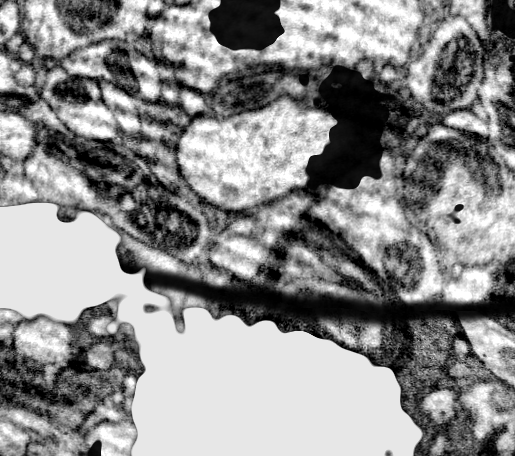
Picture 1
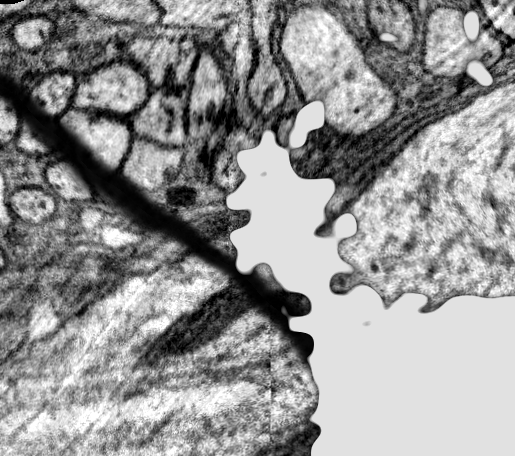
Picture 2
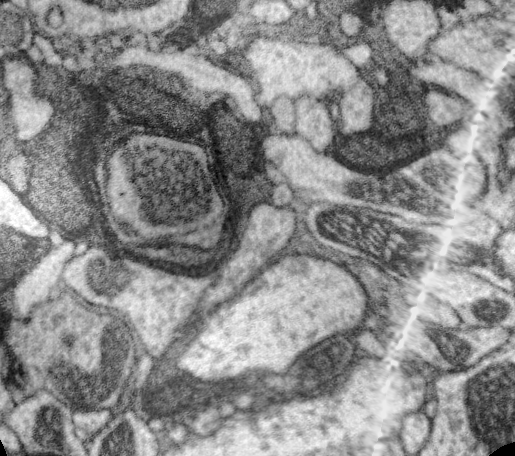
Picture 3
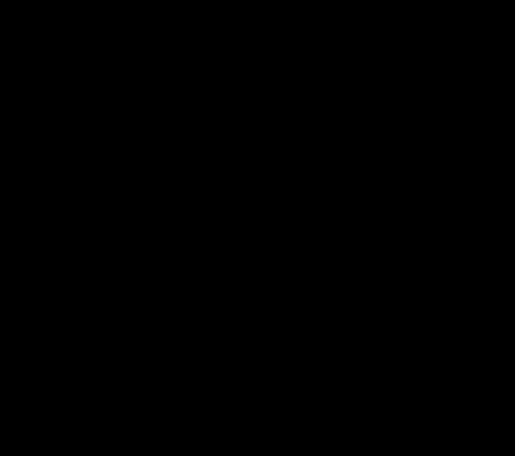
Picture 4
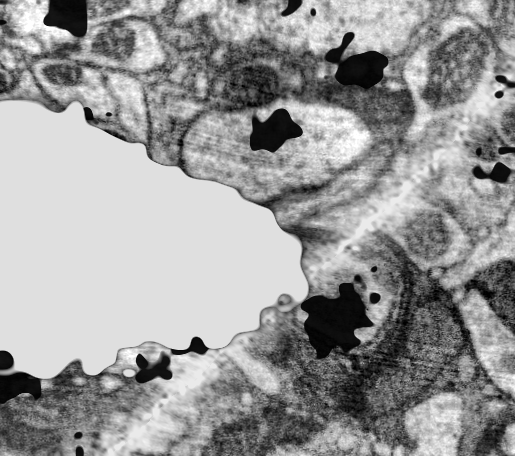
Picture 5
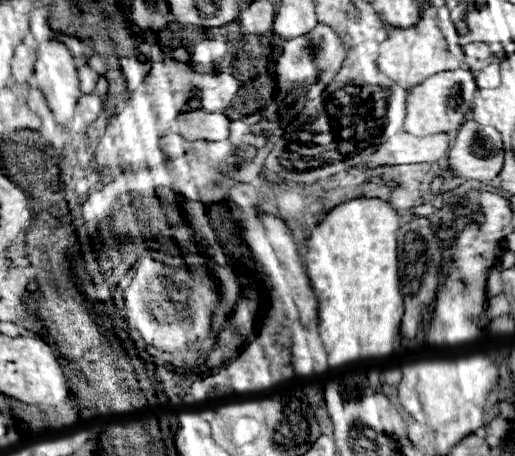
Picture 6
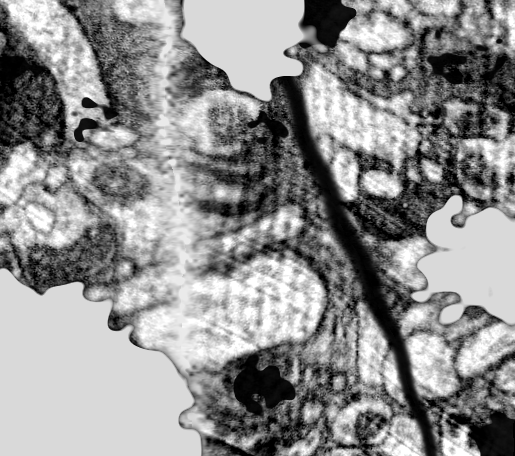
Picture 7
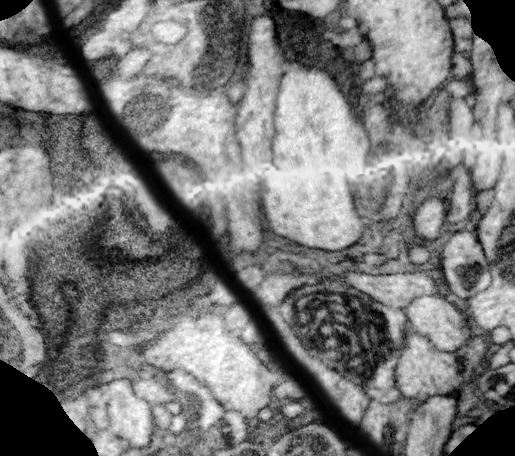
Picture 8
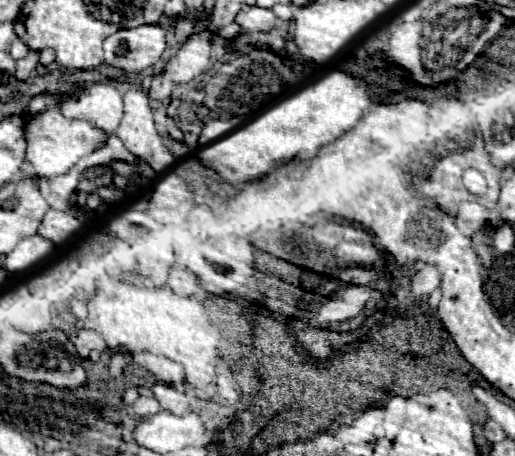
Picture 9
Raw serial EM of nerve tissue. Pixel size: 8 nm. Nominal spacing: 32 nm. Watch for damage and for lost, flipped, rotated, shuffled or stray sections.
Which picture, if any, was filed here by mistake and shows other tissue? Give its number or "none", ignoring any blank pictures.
2

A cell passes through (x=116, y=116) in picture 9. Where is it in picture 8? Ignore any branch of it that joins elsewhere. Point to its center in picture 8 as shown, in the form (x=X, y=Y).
(x=435, y=317)

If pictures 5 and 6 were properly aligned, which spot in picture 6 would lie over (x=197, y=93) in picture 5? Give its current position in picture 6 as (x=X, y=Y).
(x=414, y=206)

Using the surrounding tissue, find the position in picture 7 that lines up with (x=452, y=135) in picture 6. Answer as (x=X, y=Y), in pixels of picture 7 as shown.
(x=381, y=394)

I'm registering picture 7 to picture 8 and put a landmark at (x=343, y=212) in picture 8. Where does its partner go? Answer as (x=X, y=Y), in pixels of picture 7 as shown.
(x=282, y=329)

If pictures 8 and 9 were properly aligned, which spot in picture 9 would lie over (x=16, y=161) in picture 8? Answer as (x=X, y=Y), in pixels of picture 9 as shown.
(x=451, y=418)

